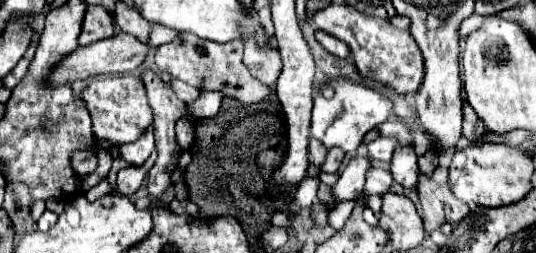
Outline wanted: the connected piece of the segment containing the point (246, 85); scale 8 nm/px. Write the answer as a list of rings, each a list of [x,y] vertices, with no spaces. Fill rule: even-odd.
[[[177,34],[173,42],[167,42],[165,46],[157,48],[155,64],[161,72],[187,82],[193,88],[221,92],[223,96],[235,98],[247,106],[259,104],[271,94],[271,88],[257,82],[249,74],[249,68],[243,64],[243,40],[241,38],[219,44],[219,42],[209,42],[209,40],[193,40],[193,34]]]

